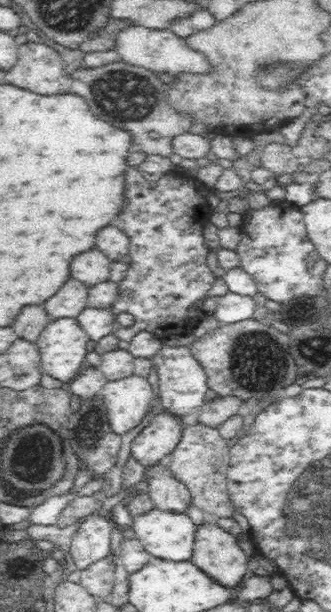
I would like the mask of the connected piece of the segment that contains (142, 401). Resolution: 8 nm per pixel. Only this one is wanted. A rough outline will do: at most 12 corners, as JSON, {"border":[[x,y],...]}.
{"border":[[145,377],[108,381],[99,395],[111,429],[122,436],[149,411]]}

